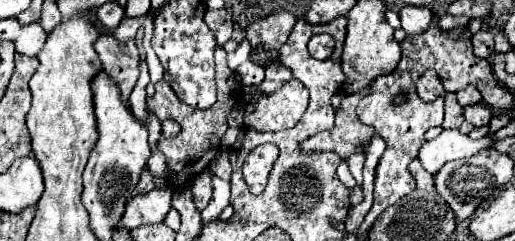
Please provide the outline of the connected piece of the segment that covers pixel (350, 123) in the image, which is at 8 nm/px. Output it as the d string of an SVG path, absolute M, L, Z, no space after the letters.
M361 90L359 94L349 94L341 100L341 106L335 110L335 126L329 131L323 131L311 136L311 140L305 140L301 148L305 153L313 151L337 152L341 158L347 158L353 152L365 150L369 146L371 136L375 134L373 128L361 124L355 116L355 108L359 100L369 90Z

